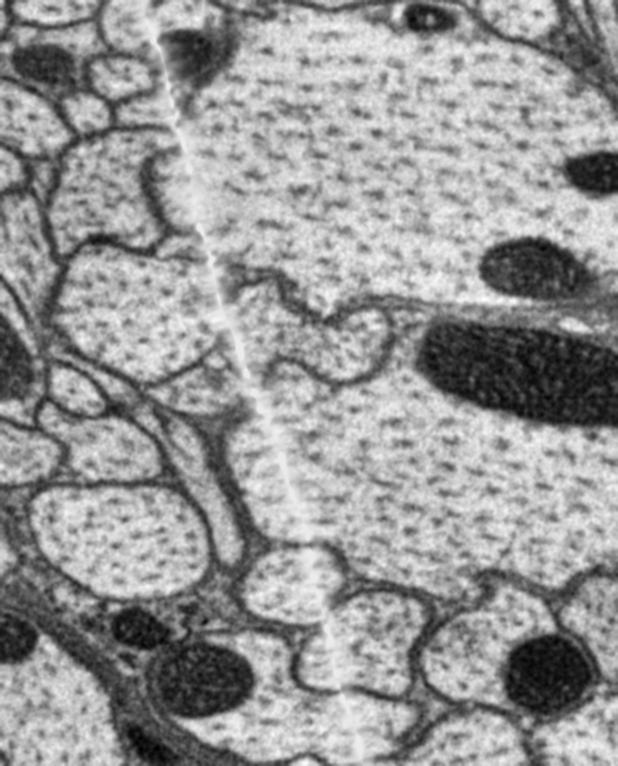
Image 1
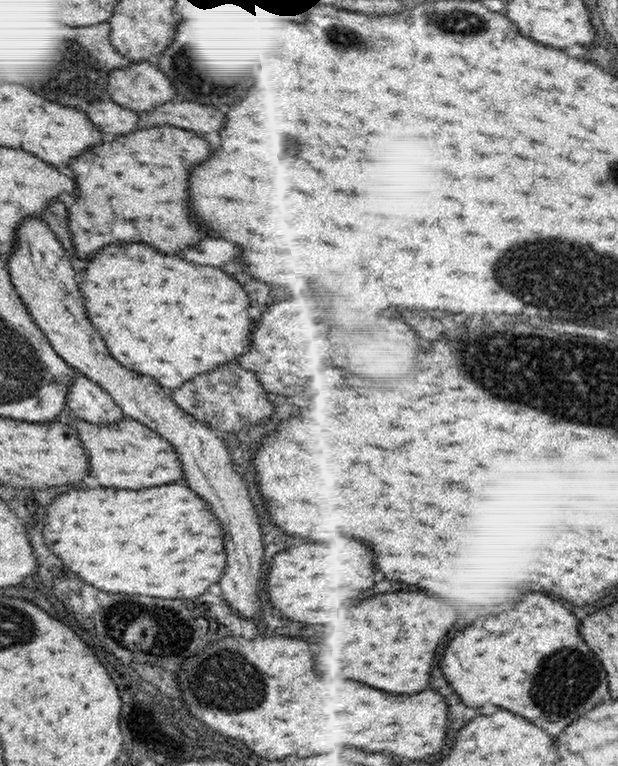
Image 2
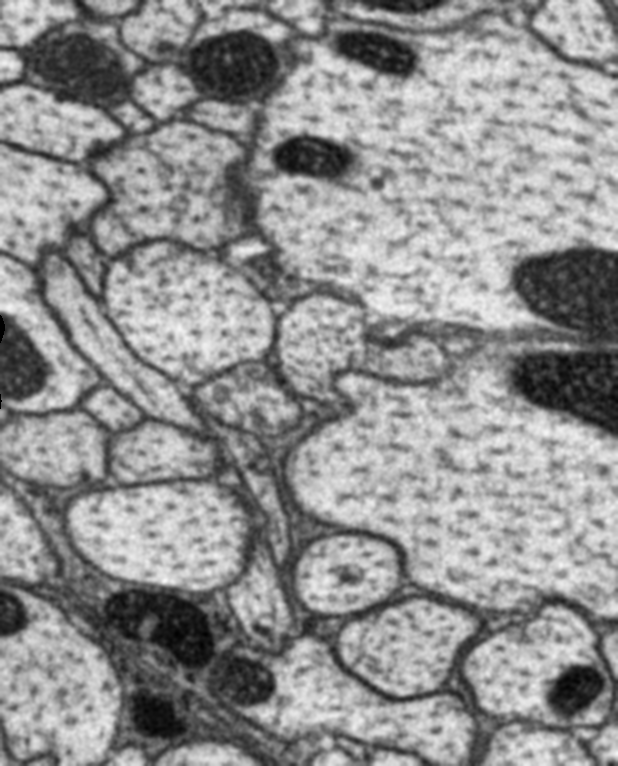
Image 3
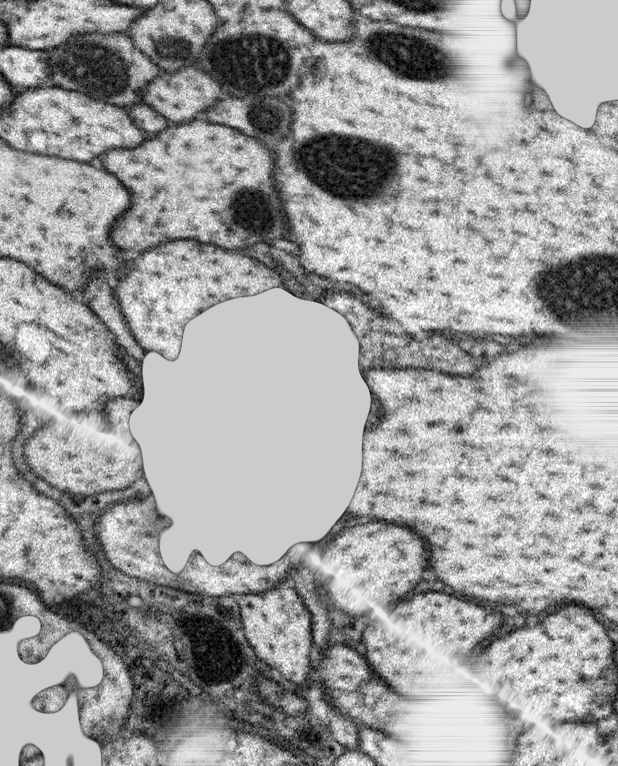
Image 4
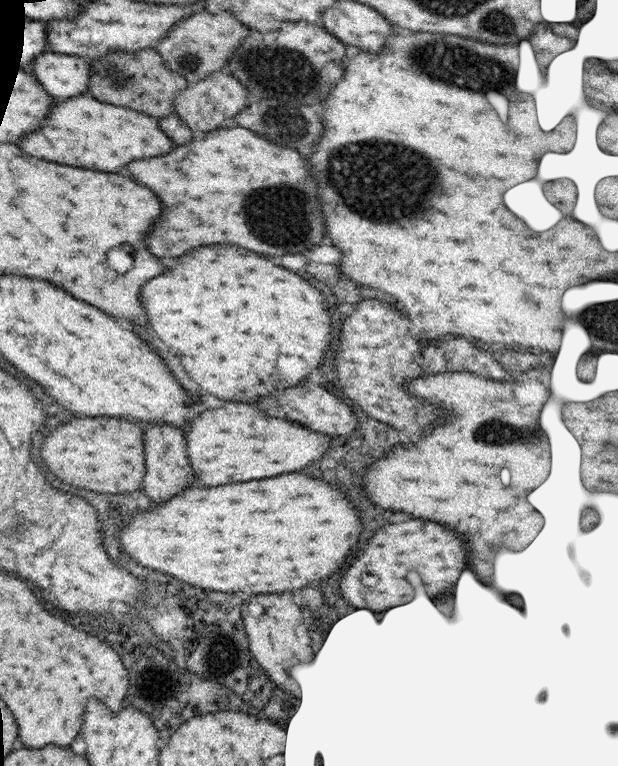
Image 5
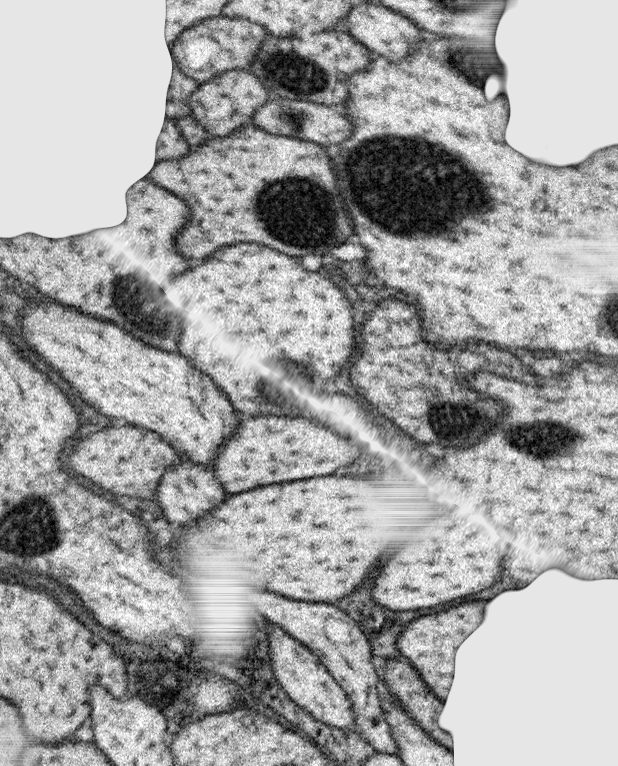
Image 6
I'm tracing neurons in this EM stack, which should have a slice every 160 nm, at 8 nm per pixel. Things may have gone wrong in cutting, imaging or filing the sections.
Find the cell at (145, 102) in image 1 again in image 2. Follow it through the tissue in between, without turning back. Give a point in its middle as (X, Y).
(195, 116)

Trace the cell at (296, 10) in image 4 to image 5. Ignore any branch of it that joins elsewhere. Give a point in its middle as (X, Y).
(359, 28)

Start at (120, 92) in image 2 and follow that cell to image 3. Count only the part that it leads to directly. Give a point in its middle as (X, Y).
(164, 89)

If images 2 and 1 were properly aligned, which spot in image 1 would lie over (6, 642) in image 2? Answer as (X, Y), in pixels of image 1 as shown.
(7, 643)

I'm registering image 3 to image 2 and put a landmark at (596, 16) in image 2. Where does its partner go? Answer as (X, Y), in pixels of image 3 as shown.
(597, 22)

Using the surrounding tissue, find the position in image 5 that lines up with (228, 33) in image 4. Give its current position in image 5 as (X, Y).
(234, 37)

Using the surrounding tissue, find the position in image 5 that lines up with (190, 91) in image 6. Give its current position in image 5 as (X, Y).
(195, 95)

